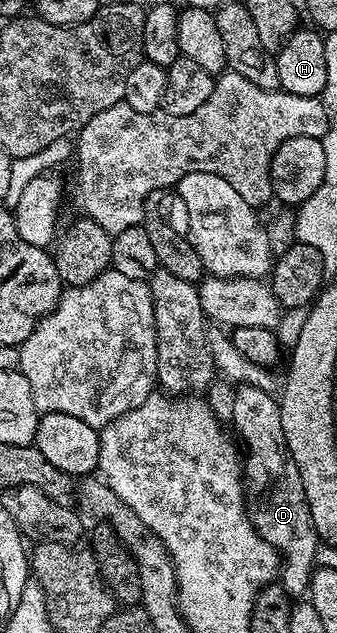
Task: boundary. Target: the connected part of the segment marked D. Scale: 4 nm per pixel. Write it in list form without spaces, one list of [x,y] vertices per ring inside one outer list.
[[[241,386],[235,392],[235,412],[232,420],[232,427],[237,427],[236,435],[243,445],[243,484],[247,489],[247,515],[253,524],[253,529],[261,535],[261,539],[271,542],[271,546],[276,548],[281,557],[281,567],[279,569],[279,583],[284,588],[285,593],[290,598],[301,598],[309,591],[309,577],[312,576],[317,564],[317,550],[319,541],[315,534],[315,522],[311,522],[311,510],[307,506],[307,498],[303,494],[303,478],[299,478],[299,466],[295,466],[295,458],[291,458],[291,450],[287,450],[287,438],[283,438],[283,422],[281,421],[281,406],[278,397],[272,391],[265,391],[261,388]]]

